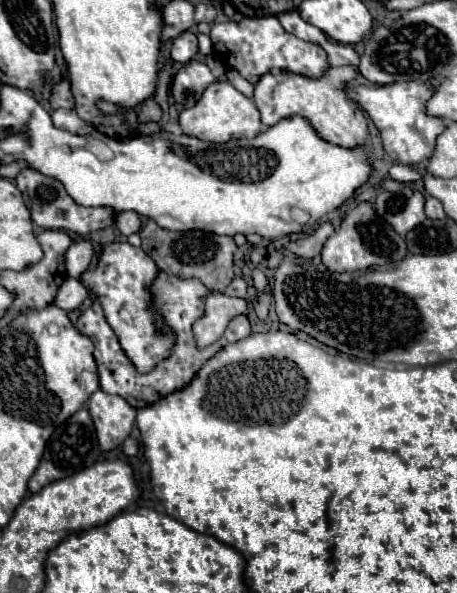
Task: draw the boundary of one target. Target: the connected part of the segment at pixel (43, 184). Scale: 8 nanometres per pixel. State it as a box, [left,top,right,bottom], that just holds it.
[16,168,114,236]

